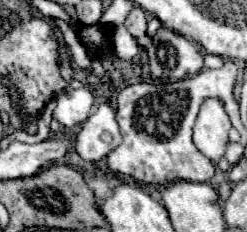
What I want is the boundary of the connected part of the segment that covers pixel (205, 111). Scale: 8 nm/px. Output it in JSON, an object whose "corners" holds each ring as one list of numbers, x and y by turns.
{"corners":[[205,100,193,128,193,142,197,150,213,162,213,166,217,166,219,158,225,154,229,144,229,130,231,122,223,112,223,104,219,104,219,100]]}

